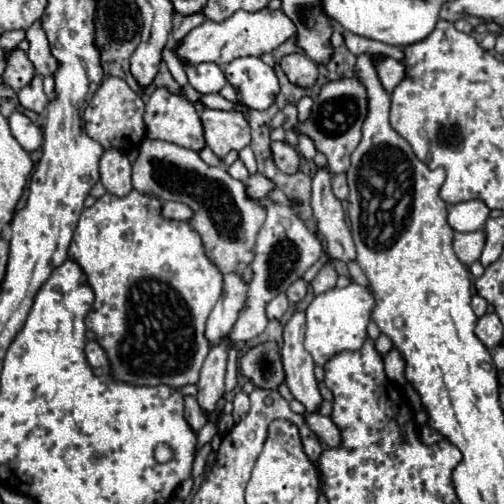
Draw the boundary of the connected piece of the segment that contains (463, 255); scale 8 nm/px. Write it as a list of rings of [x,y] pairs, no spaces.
[[[483,230],[467,232],[467,234],[457,232],[455,238],[453,238],[453,250],[455,250],[457,258],[459,258],[465,266],[471,266],[475,260],[479,260],[481,250],[483,250],[483,244],[485,244],[485,234],[483,234]]]

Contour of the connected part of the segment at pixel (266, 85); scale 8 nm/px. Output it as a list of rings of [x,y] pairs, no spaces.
[[[261,58],[233,60],[225,66],[225,78],[239,92],[241,102],[253,110],[267,110],[279,94],[277,76]]]

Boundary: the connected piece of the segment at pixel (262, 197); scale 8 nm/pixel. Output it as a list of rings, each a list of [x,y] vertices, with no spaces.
[[[255,172],[255,174],[251,174],[251,176],[245,180],[245,188],[247,188],[247,196],[249,196],[251,200],[257,200],[257,202],[265,204],[267,196],[275,190],[275,184],[273,184],[269,178],[265,178],[263,174]]]

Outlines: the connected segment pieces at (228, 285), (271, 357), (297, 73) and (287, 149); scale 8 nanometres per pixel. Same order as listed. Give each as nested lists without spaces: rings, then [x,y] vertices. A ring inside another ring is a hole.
[[[231,272],[225,274],[225,284],[223,284],[223,294],[219,302],[215,304],[213,312],[209,314],[207,320],[207,330],[205,336],[211,344],[217,344],[223,336],[227,336],[237,320],[237,312],[241,310],[241,304],[245,302],[245,292],[247,292],[247,282],[243,280],[243,274]]]
[[[263,342],[249,348],[239,358],[239,370],[255,388],[277,390],[285,382],[279,344]]]
[[[287,54],[281,58],[279,64],[287,74],[289,82],[297,86],[307,88],[307,86],[313,86],[317,80],[317,64],[303,54]]]
[[[271,142],[271,152],[273,152],[273,160],[275,160],[275,166],[285,172],[285,174],[293,174],[297,172],[299,168],[299,152],[289,146],[287,142]]]

